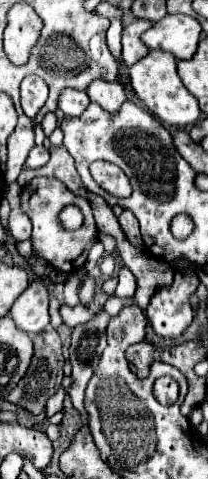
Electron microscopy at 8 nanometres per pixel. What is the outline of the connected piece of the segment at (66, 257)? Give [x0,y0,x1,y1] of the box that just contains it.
[20,177,98,271]

